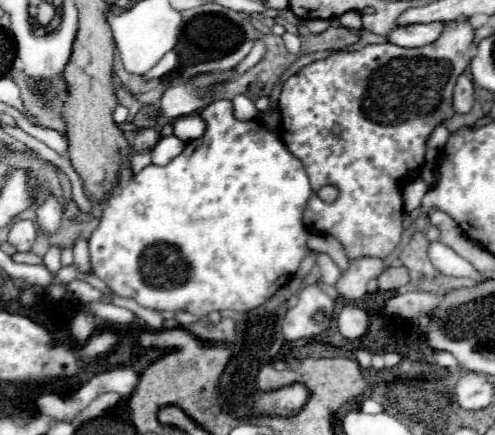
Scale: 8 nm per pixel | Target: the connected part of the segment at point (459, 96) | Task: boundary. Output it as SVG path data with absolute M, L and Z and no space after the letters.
M466 75L458 77L458 83L454 85L454 101L452 107L456 113L468 113L474 103L474 85L472 79Z

